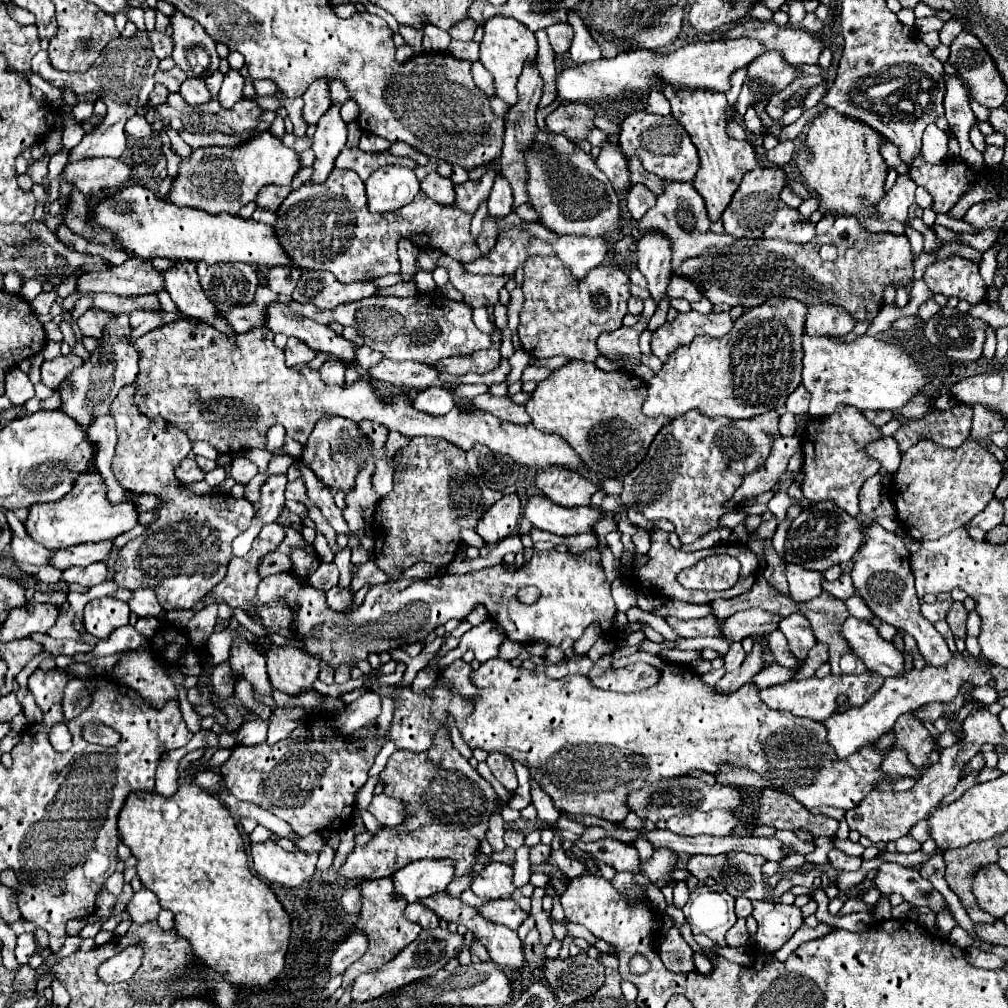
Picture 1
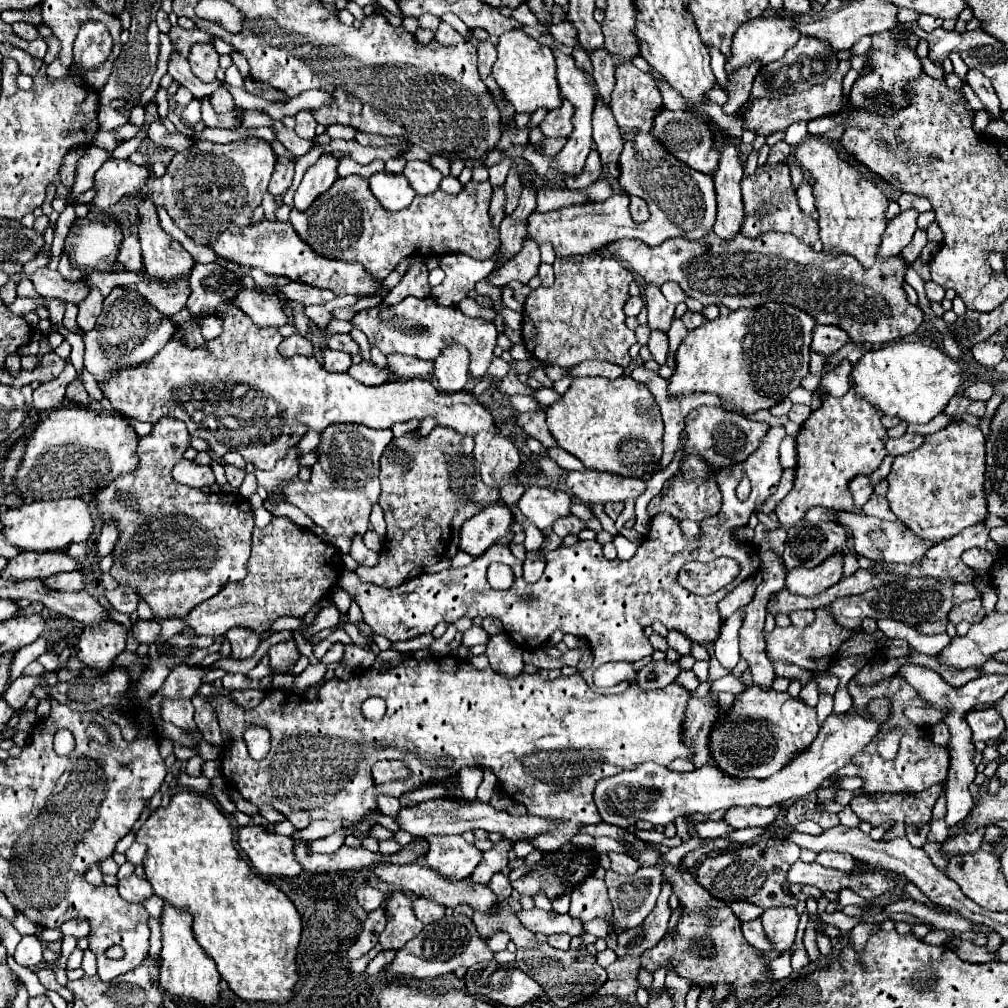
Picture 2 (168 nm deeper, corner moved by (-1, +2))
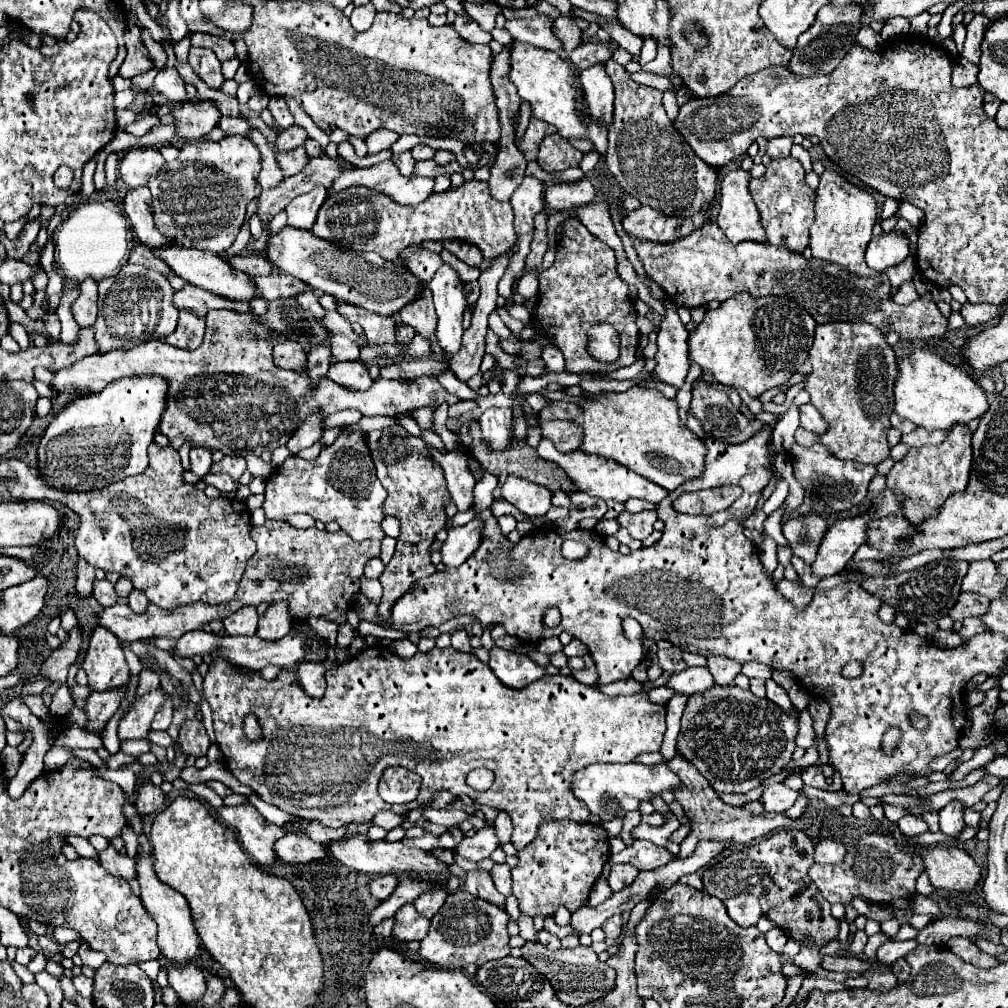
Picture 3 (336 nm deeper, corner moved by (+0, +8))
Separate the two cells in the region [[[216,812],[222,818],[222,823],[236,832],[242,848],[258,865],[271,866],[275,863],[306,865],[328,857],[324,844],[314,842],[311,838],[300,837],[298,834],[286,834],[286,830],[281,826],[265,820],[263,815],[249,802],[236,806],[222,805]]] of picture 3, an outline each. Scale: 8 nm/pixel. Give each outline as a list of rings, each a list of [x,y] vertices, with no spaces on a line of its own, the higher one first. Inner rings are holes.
[[[249,802],[236,806],[222,805],[216,812],[223,824],[234,830],[242,848],[261,866],[277,863],[274,843],[285,836],[286,830],[265,820]]]
[[[285,834],[274,843],[277,863],[287,865],[306,865],[328,857],[324,844],[298,834]]]

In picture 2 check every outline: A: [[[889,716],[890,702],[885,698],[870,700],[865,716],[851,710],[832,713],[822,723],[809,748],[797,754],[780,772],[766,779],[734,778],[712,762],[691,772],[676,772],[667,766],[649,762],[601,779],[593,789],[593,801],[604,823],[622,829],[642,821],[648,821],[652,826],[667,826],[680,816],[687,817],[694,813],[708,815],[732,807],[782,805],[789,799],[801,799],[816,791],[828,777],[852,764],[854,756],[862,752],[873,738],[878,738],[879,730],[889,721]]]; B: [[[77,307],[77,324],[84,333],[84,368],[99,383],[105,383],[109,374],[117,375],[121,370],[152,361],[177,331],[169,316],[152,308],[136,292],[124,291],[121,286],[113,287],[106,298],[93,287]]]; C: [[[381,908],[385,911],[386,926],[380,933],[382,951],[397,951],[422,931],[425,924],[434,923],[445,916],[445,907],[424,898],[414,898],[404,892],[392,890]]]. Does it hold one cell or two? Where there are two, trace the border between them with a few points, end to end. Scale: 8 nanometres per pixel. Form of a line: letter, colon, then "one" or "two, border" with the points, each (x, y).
A: one
B: two, border (105, 298), (94, 326), (84, 334)
C: two, border (414, 898), (412, 900), (413, 912), (424, 924)

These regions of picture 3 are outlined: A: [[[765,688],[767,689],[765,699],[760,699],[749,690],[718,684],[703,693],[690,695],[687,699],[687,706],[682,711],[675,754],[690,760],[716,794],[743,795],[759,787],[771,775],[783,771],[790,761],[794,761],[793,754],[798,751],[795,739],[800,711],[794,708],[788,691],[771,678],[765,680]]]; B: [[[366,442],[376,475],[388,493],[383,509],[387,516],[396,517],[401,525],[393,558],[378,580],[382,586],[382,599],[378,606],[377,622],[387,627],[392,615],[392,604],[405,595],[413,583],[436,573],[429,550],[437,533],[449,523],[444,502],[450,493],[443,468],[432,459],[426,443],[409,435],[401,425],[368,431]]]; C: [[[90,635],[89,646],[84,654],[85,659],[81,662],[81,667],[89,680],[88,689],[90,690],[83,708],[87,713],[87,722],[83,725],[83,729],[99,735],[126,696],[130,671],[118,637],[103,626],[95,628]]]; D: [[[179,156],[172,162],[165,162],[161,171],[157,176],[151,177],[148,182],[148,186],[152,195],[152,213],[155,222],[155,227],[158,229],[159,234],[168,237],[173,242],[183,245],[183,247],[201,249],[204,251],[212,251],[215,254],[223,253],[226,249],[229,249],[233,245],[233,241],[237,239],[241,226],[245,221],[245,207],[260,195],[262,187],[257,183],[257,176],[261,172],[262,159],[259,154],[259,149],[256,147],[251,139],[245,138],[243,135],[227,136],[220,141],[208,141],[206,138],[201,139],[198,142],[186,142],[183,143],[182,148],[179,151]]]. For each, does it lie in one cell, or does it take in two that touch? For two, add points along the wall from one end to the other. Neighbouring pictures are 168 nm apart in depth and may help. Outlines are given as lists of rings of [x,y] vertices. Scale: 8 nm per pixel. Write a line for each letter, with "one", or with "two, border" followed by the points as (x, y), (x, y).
A: two, border (766, 698), (772, 700), (788, 712), (794, 708)
B: one
C: two, border (125, 687), (120, 686), (111, 690), (90, 691)
D: one

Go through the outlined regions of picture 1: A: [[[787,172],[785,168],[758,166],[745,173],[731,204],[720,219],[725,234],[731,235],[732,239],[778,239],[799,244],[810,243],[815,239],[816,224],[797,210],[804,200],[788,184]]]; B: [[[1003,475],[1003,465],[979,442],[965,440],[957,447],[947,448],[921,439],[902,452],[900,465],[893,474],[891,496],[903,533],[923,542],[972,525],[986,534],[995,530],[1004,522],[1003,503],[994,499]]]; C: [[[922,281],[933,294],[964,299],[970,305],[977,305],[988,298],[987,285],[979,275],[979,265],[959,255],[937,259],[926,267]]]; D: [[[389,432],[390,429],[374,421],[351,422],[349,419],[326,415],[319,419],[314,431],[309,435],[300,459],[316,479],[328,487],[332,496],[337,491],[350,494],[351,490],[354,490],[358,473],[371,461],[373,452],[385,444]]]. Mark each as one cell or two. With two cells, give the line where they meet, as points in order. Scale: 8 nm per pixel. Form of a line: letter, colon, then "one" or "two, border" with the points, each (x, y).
A: two, border (788, 184), (780, 191), (779, 196), (789, 206), (796, 209)
B: two, border (993, 499), (975, 514), (965, 526)
C: one
D: two, border (358, 422), (359, 428), (371, 443), (372, 452)

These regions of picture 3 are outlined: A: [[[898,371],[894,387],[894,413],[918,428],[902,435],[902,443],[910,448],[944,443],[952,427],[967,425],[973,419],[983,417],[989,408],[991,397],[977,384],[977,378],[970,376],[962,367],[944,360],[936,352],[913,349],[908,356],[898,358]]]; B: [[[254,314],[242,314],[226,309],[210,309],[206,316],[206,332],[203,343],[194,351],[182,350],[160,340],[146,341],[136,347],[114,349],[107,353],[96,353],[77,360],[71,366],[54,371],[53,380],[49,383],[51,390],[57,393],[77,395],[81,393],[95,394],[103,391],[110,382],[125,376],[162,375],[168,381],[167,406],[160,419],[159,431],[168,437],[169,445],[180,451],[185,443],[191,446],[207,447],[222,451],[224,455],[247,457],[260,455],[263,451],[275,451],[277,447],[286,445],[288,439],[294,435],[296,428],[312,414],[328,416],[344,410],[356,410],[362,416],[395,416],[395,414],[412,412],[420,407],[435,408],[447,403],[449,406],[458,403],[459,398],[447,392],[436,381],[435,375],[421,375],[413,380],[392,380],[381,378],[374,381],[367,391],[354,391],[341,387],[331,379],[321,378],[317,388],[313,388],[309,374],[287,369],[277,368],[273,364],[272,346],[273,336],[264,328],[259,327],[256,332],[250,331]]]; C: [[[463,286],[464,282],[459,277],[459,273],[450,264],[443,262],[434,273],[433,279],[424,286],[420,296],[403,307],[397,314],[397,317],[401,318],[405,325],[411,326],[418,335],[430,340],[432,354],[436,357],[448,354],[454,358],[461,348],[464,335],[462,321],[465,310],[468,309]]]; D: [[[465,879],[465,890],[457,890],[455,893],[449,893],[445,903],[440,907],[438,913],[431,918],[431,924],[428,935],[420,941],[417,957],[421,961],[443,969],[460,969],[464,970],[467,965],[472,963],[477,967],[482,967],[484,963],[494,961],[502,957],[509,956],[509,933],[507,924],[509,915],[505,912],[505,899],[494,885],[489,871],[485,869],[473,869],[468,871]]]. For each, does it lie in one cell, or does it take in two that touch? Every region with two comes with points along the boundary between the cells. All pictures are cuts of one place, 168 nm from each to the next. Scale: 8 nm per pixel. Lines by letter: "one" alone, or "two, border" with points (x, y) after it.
A: two, border (918, 428), (921, 427), (927, 430), (942, 429), (947, 432)
B: one
C: two, border (426, 284), (430, 291), (437, 316), (435, 338), (441, 353)
D: two, border (465, 890), (485, 899), (504, 907)

